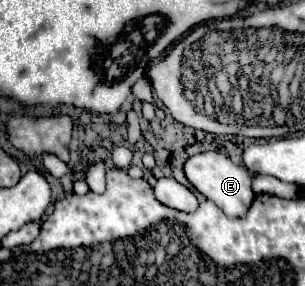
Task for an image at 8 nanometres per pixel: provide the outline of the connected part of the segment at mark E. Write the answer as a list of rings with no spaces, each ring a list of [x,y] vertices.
[[[205,152],[191,156],[185,162],[185,174],[189,182],[211,202],[215,202],[229,218],[243,218],[255,198],[251,190],[251,174],[243,166],[235,166],[225,154],[221,152]]]

